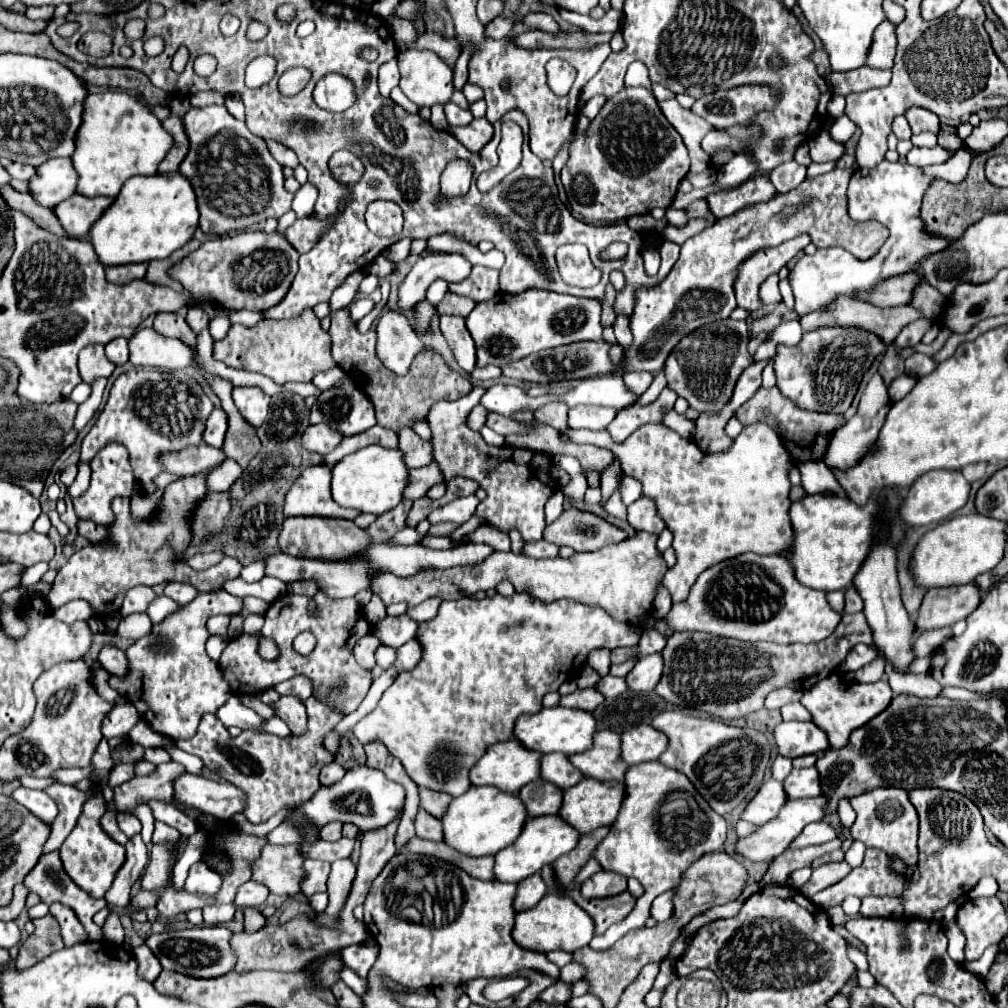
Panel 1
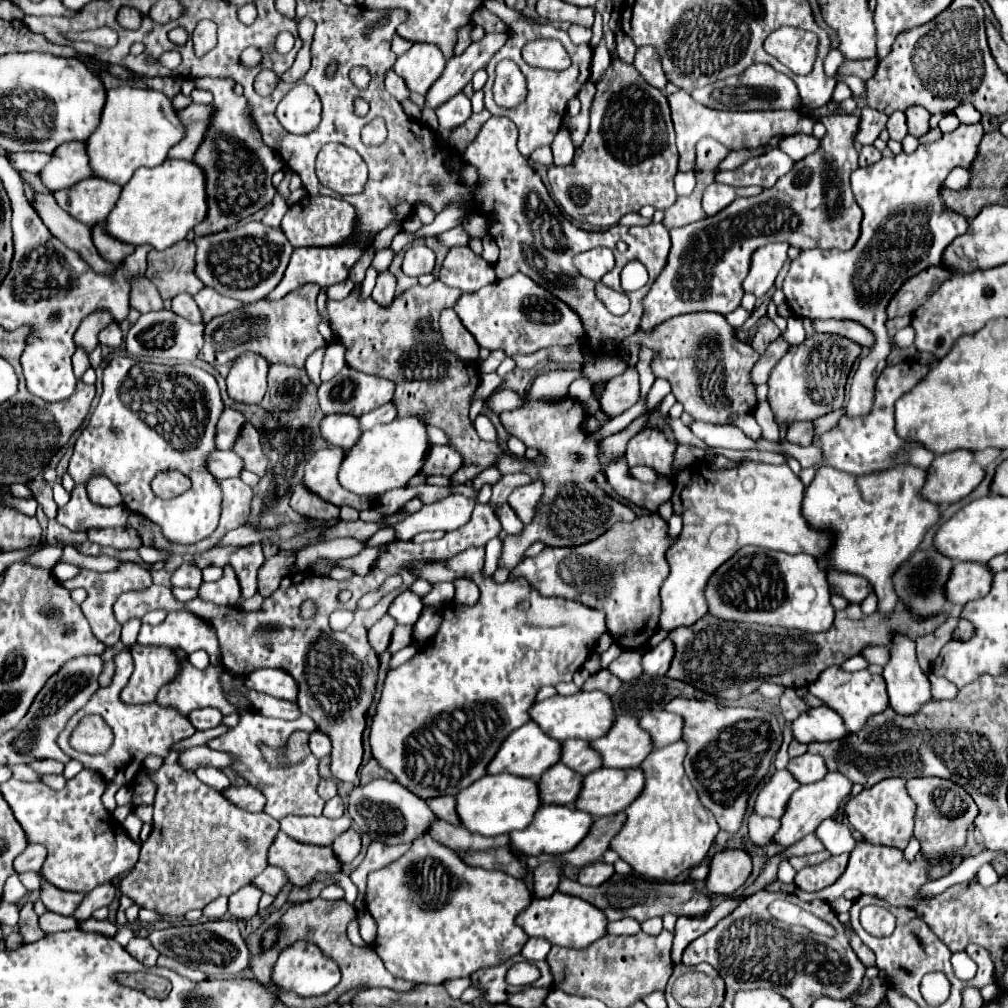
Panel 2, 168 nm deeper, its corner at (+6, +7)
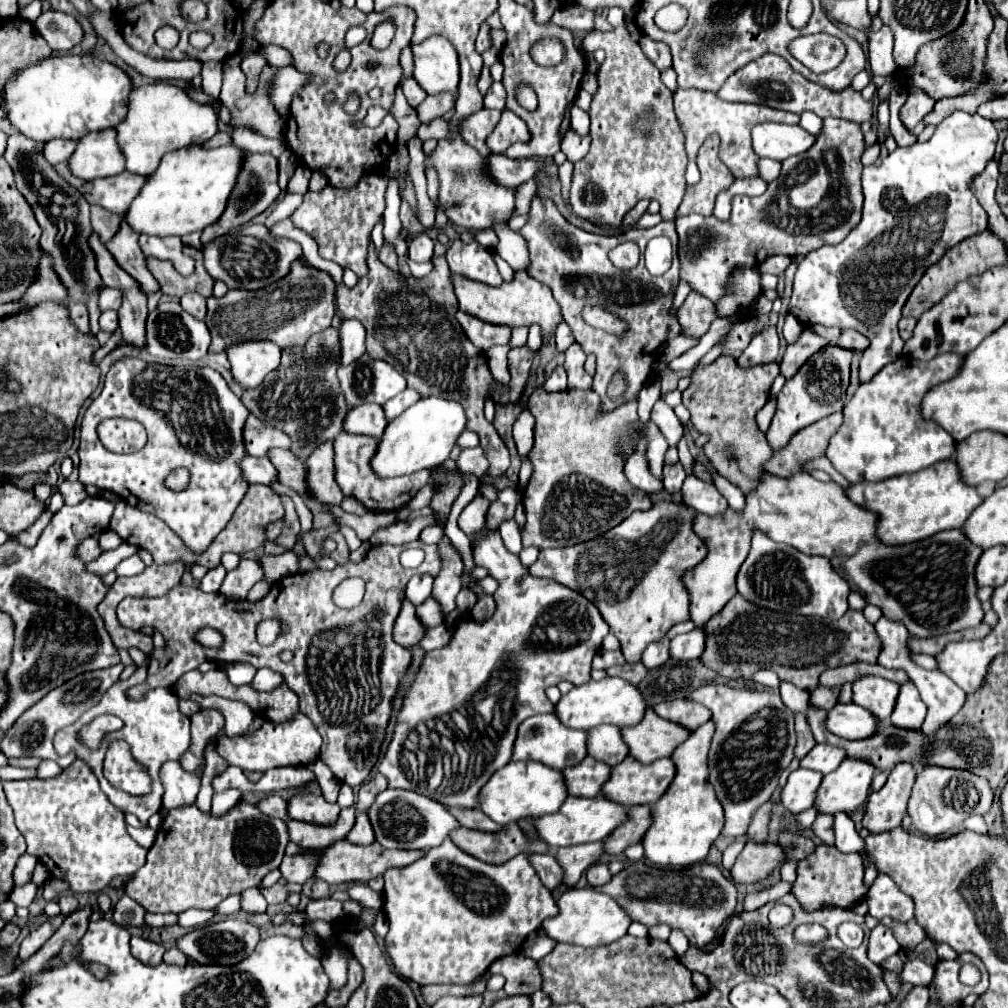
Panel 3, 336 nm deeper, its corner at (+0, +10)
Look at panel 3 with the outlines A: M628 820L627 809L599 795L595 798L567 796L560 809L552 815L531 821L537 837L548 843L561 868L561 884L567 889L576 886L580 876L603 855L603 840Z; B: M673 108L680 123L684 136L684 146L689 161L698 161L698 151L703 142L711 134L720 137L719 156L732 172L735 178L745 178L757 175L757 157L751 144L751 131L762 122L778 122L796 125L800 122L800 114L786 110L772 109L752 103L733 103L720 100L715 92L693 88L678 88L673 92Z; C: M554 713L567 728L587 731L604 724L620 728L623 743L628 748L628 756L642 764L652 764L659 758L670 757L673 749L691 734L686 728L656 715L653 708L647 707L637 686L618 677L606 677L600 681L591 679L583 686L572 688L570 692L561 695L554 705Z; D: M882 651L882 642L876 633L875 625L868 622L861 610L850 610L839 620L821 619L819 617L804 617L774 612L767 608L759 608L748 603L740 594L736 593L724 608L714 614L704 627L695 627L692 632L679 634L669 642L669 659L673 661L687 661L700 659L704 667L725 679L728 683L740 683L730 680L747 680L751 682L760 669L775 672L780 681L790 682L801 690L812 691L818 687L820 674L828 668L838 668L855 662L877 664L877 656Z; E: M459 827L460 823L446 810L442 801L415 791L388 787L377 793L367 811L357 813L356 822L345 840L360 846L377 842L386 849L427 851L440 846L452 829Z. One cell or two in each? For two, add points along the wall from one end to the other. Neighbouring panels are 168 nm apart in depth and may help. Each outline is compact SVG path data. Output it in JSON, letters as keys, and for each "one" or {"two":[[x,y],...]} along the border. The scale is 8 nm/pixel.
{"A":{"two":[[602,841],[560,846],[553,851]]},"B":"one","C":{"two":[[647,707],[636,723],[620,729]]},"D":{"two":[[701,627],[704,646],[698,656],[699,658]]},"E":{"two":[[367,811],[366,815],[375,841]]}}

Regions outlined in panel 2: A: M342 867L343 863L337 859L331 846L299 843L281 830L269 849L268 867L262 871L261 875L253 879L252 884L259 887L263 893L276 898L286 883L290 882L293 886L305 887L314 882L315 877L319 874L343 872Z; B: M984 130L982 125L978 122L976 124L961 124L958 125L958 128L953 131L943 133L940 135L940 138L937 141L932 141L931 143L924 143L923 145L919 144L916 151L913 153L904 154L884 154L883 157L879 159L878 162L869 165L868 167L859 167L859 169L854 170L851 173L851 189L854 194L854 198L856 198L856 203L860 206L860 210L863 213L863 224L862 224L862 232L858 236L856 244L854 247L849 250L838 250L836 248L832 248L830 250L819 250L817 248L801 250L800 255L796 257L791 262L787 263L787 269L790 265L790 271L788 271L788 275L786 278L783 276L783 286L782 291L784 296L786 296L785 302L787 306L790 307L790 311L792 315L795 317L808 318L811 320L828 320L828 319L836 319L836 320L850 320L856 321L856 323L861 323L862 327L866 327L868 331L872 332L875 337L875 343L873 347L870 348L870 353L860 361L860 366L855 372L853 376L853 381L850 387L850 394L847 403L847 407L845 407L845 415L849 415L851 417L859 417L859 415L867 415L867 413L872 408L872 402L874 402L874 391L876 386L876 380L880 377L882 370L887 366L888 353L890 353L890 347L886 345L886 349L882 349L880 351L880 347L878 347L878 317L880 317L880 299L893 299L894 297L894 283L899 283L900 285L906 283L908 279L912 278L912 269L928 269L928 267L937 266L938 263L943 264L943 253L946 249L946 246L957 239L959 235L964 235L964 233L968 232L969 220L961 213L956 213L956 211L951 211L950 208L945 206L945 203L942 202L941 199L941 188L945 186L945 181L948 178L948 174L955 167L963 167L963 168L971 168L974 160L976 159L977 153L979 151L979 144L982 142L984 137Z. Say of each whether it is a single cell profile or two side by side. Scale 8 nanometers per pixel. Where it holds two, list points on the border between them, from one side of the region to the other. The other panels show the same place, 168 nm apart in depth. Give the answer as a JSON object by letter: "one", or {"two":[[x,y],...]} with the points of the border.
{"A":{"two":[[268,864],[279,866],[285,872],[288,882]]},"B":"one"}

